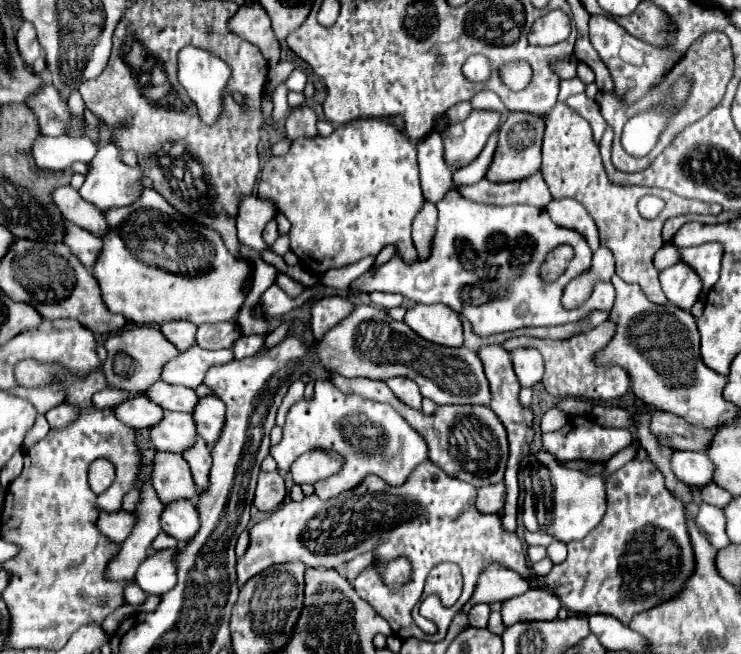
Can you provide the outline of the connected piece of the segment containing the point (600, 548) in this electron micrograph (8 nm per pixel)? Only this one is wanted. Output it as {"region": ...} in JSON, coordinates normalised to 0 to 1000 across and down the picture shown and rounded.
{"region":[[[853,702],[829,726],[823,726],[818,739],[818,757],[821,757],[821,781],[810,797],[810,803],[802,806],[802,812],[796,812],[788,824],[767,830],[764,858],[748,864],[745,873],[734,882],[726,879],[718,882],[715,901],[721,898],[740,901],[758,919],[758,928],[772,937],[794,943],[815,937],[848,956],[858,937],[885,928],[918,907],[918,901],[934,879],[937,867],[934,833],[928,824],[923,775],[918,775],[918,769],[907,763],[907,754],[896,742],[893,723],[877,702],[872,705]]]}

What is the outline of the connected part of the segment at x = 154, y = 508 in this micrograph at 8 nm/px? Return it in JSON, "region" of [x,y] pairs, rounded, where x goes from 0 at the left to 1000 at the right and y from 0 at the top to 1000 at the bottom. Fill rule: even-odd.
{"region":[[[194,742],[192,748],[192,766],[184,778],[186,800],[173,818],[173,824],[165,830],[159,852],[146,864],[143,879],[151,888],[175,888],[189,867],[189,861],[200,852],[200,839],[208,827],[208,821],[219,812],[216,806],[216,787],[221,781],[221,772],[216,763],[211,763],[211,751],[205,742]]]}

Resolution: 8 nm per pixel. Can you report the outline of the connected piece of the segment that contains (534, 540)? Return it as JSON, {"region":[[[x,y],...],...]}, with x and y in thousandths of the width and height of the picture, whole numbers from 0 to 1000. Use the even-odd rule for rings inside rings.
{"region":[[[710,812],[710,818],[707,818],[707,824],[710,824],[710,830],[713,830],[713,833],[734,833],[734,836],[740,836],[740,833],[748,827],[742,818],[731,818],[731,815],[713,815],[713,812]]]}

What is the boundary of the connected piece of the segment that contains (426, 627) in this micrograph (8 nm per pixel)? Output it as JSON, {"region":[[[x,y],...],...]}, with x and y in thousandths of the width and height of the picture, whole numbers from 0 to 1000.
{"region":[[[564,925],[559,928],[559,934],[556,934],[556,943],[559,943],[559,950],[564,953],[564,959],[572,965],[572,968],[588,968],[588,953],[586,950],[578,950],[578,946],[572,946],[572,943],[567,943],[567,937],[564,937]]]}

